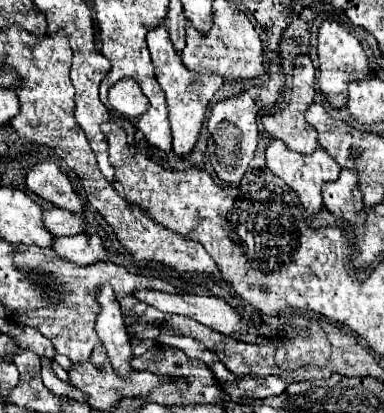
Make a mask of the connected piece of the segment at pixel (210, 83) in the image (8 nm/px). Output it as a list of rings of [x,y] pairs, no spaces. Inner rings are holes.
[[[158,27],[156,31],[148,33],[148,49],[150,49],[156,79],[158,79],[160,87],[166,93],[166,99],[168,99],[170,125],[172,125],[172,133],[174,133],[174,153],[184,159],[194,149],[194,145],[200,137],[204,115],[208,111],[208,105],[210,105],[212,97],[222,87],[222,77],[200,75],[196,71],[186,69],[180,61],[180,55],[174,51],[174,47],[168,39],[168,29],[166,27]]]

